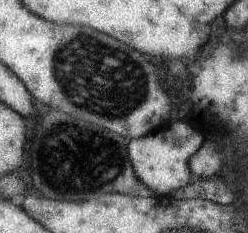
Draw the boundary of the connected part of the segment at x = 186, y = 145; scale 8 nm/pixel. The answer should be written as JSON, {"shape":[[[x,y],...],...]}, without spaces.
{"shape":[[[175,123],[173,127],[181,127],[181,145],[175,139],[163,139],[161,135],[141,135],[129,140],[128,152],[131,158],[136,177],[143,185],[149,187],[155,196],[169,196],[173,189],[181,189],[193,178],[188,165],[188,161],[197,149],[204,143],[204,133],[199,133],[197,129],[189,127],[187,123]]]}

